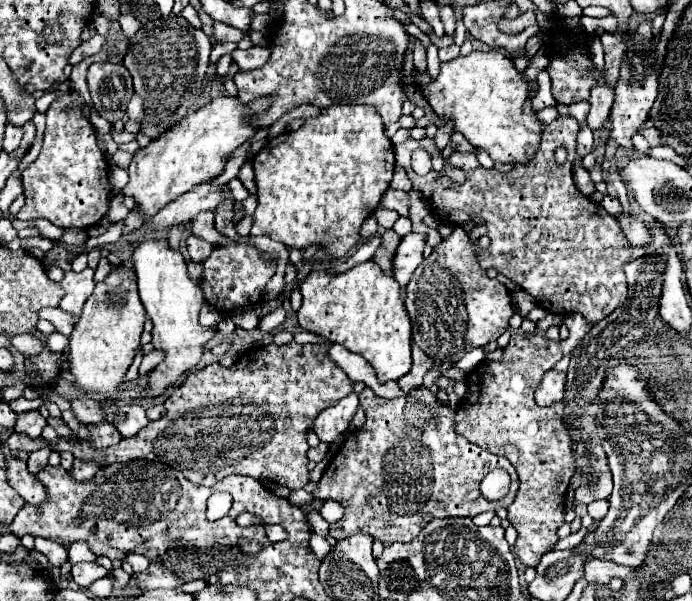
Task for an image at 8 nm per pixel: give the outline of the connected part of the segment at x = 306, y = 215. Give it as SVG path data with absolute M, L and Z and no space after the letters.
M334 105L320 111L318 117L304 119L298 131L282 133L266 143L252 161L256 171L258 207L250 235L266 235L286 247L300 251L316 245L332 259L344 257L360 241L360 225L374 213L386 193L394 173L394 147L384 135L384 123L372 105Z

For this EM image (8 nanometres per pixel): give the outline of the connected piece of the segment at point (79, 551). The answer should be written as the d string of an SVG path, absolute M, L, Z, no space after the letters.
M72 543L70 547L68 547L68 561L72 563L72 565L76 565L76 563L82 563L82 561L96 561L96 555L88 549L88 543Z

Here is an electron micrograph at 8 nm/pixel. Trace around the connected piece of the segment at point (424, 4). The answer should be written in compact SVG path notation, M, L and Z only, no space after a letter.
M420 1L420 13L416 13L418 17L422 17L426 23L432 25L434 33L438 37L444 35L444 25L440 21L440 15L438 15L438 5L434 1Z

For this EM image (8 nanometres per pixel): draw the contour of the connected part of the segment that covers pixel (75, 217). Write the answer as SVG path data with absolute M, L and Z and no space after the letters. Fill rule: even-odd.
M70 91L58 97L48 109L42 151L22 173L26 205L16 219L28 221L42 217L62 229L88 229L98 225L108 213L108 201L112 195L108 183L108 161L96 143L96 129L84 115L84 103L82 95ZM64 107L70 107L70 111ZM82 119L86 119L86 123Z

